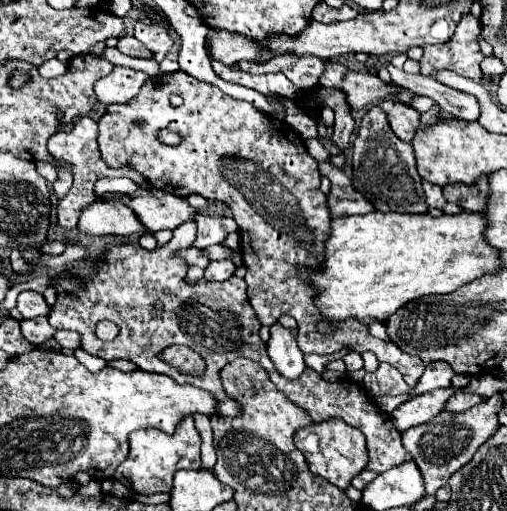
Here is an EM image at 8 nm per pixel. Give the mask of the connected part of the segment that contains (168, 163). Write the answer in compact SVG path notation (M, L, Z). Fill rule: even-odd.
M184 71L160 73L156 77L150 77L130 103L110 105L106 109L106 113L98 121L98 145L102 151L102 159L106 161L108 167L122 167L130 163L132 169L136 169L154 189L162 189L184 199L190 195L218 199L232 209L234 221L240 227L240 251L246 267L244 279L248 285L248 299L262 325L268 327L274 325L274 321L278 321L282 313L292 315L300 327L298 347L302 353L332 355L338 353L342 347L350 347L352 351L358 353L374 351L378 361L394 365L404 375L404 381L410 387L418 383L424 371L424 361L418 359L416 355L406 355L400 347L396 347L396 343L384 343L372 337L368 327L358 323L356 319L348 319L346 323L334 323L338 331L328 335L316 329L316 321L322 317L318 315L318 309L314 307L312 301L314 289L298 277L296 265L308 265L308 267L320 265L324 257L324 241L330 233L330 213L326 195L320 191L318 161L312 155L306 155L306 145L300 139L300 133L294 131L288 123L258 111L254 105L246 101L232 99L224 95L218 87L202 83ZM172 93L178 93L184 99L184 105L172 107L168 103L168 95ZM134 121L144 121L144 125L136 127ZM160 129L178 133L182 141L178 145L164 145L158 139Z

